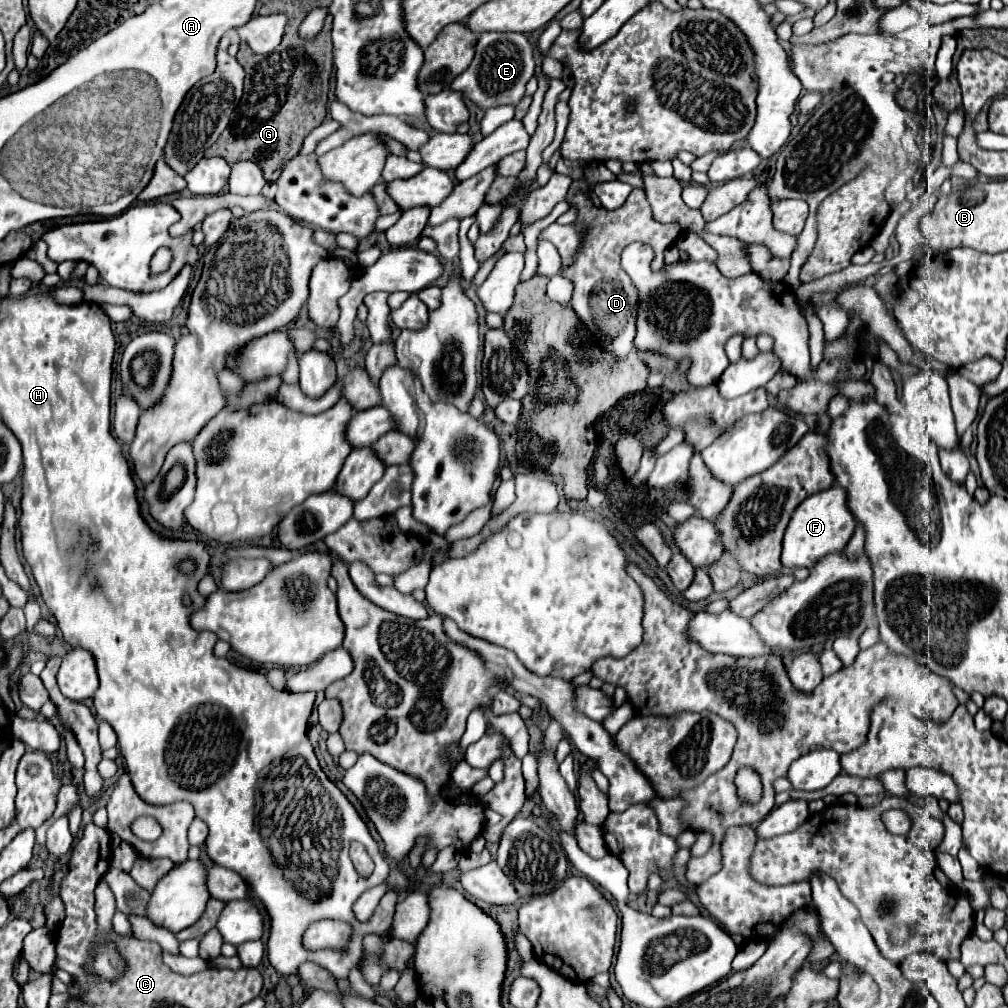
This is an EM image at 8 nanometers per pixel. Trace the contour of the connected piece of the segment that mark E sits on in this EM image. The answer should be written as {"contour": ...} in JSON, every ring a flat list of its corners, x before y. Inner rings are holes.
{"contour":[[484,32,476,44,476,56,468,70,452,82,452,88,462,92,480,108,492,108,500,104,518,104,524,96,526,82,534,76,534,50,524,34,516,32]]}

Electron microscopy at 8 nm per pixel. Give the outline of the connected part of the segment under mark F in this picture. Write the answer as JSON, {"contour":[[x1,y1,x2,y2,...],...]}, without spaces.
{"contour":[[832,486,828,490,822,490,810,498,806,498,792,514,792,520,784,534,784,548,782,548,782,564,786,568,812,568,820,556,826,556,830,552,842,550,850,536,854,534,856,520,854,514,848,508,848,494,842,486]]}

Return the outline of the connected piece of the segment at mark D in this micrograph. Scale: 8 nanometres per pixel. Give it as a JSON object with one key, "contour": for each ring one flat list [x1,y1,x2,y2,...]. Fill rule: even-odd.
{"contour":[[590,164,584,174,586,174,586,184,572,184,566,200,578,208,578,222,580,218,588,218,588,222,592,222,592,238,588,238,584,254,576,258,576,266,572,266,572,270,560,270,560,274,574,282,574,294,570,300,572,310,578,314,578,318,582,318,586,328,602,340,604,348,612,352,616,360,620,360,634,348,636,318,640,306,638,290,634,288,630,276,620,268,620,254,632,242,646,242,654,248,652,270,662,272,666,266,664,250,678,242,678,238,682,236,682,226,678,222,672,224,656,222,652,218,652,208,642,188,634,188,628,202,618,210,610,212,604,208,596,208,588,198,590,188,596,182,614,180,616,176,604,164],[592,324,596,324,596,328]]}

